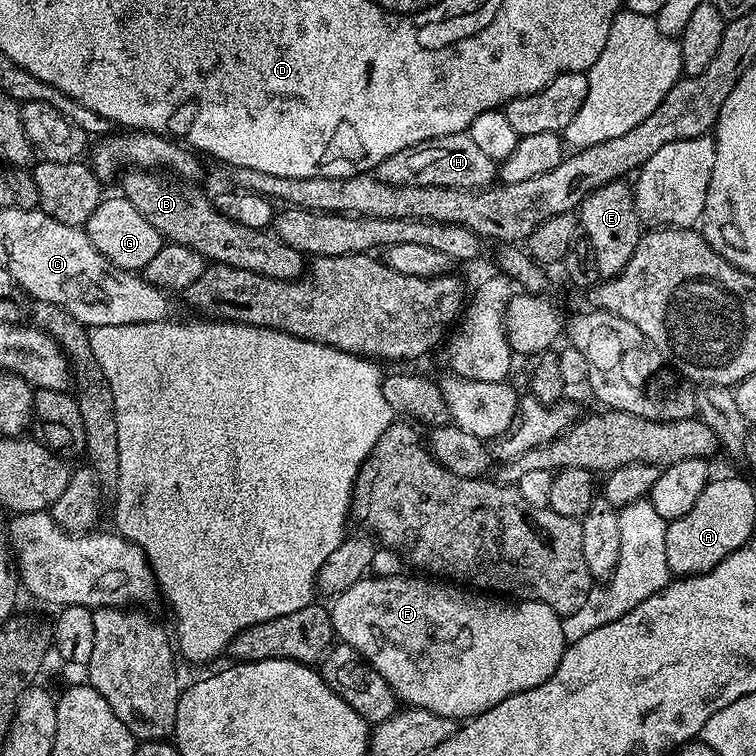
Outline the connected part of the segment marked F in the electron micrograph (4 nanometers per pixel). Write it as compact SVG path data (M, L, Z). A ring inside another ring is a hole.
M411 574L403 576L369 575L365 579L354 582L354 586L350 586L350 590L335 597L330 604L333 633L343 643L349 644L359 656L364 657L370 667L378 670L378 674L382 674L382 678L386 678L388 685L395 690L397 697L405 705L413 708L425 708L434 714L457 722L467 722L472 717L498 706L498 702L506 702L506 698L510 698L514 694L522 694L522 690L534 690L534 686L542 686L542 682L546 682L552 677L554 670L558 670L558 662L562 662L566 643L563 638L562 618L557 612L550 610L550 606L537 600L517 600L515 598L501 598L496 594L481 594L479 591L469 590L467 587L457 586L452 582L425 578L420 574L412 575L416 576L411 576Z

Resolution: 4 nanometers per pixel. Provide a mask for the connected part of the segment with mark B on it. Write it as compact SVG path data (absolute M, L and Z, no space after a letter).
M128 170L123 173L119 184L121 188L119 191L124 199L132 203L134 210L138 210L138 214L142 214L142 218L146 218L146 222L150 222L154 230L158 230L161 238L174 244L190 246L190 250L198 250L198 254L202 254L205 261L234 266L238 270L254 270L254 274L279 280L299 280L305 275L306 258L298 250L294 250L294 246L286 246L286 242L282 242L271 231L238 226L238 222L230 222L226 214L222 214L214 207L209 193L195 188L197 186L195 183L185 182L156 170Z

